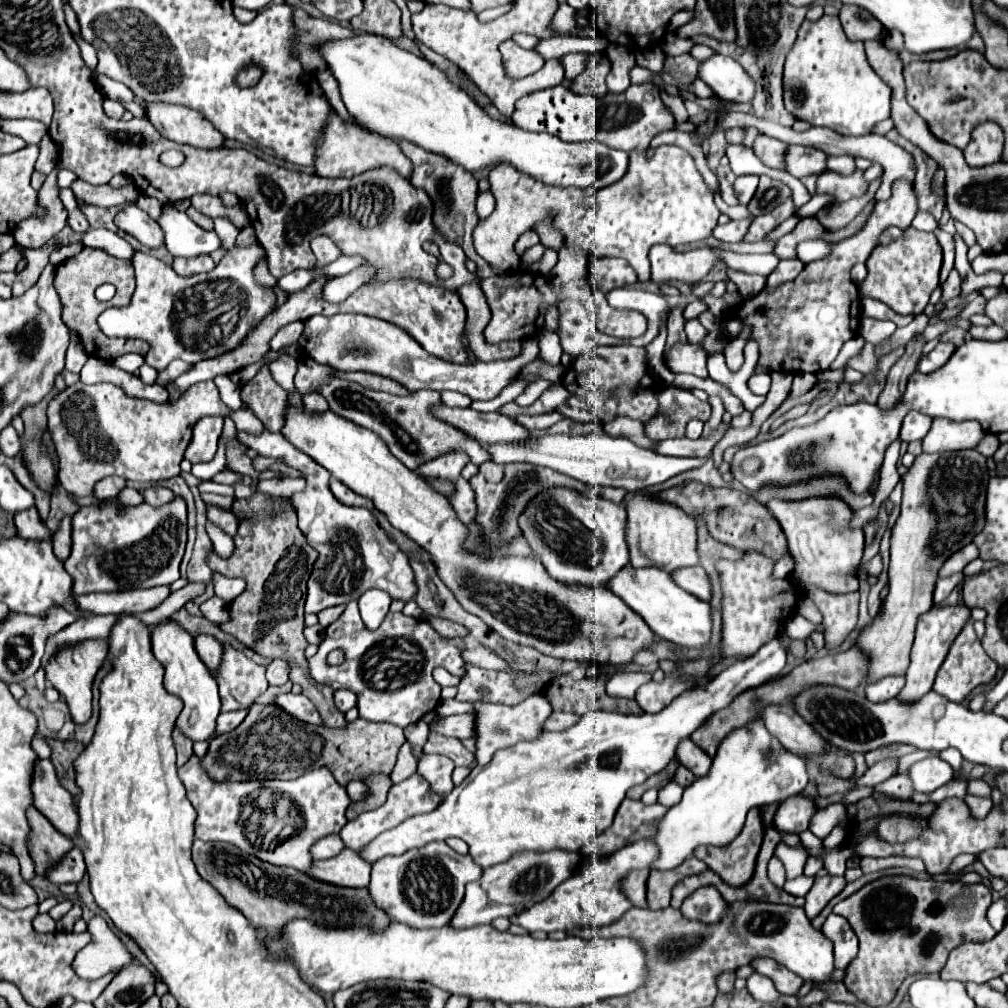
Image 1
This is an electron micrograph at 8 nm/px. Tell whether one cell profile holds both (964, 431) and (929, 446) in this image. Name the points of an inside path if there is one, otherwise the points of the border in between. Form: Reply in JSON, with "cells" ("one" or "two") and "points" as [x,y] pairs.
{"cells":"one","points":[[948,440]]}

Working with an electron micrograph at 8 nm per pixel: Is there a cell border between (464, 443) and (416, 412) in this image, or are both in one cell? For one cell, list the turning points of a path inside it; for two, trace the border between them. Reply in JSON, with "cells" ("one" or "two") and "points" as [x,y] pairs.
{"cells":"one","points":[[440,432]]}

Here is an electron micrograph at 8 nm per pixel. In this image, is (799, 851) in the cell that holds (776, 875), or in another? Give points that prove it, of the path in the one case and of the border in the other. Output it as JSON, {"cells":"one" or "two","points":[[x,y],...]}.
{"cells":"two","points":[[773,856],[776,856],[776,858],[779,858],[782,861],[782,864],[785,868],[787,879]]}

